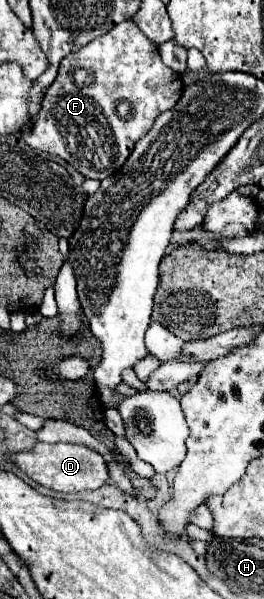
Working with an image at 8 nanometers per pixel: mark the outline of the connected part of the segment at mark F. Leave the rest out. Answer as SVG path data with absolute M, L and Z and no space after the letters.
M131 19L115 25L109 33L97 37L61 61L59 75L47 89L41 111L31 125L31 131L23 133L23 139L31 149L53 153L65 159L87 179L105 179L123 167L135 143L151 129L155 117L171 109L179 101L181 93L181 75L163 65L157 45L153 45Z

